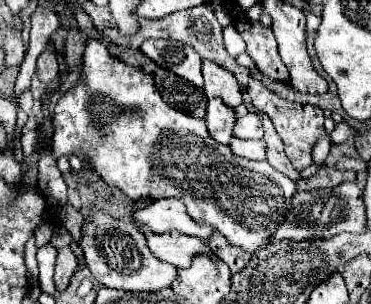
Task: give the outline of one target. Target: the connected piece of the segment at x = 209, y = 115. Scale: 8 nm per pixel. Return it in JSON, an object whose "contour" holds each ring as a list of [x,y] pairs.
{"contour":[[[209,99],[207,101],[207,113],[205,113],[205,125],[209,135],[217,141],[227,145],[229,139],[233,137],[233,125],[235,125],[235,115],[233,109],[227,107],[221,99]]]}

